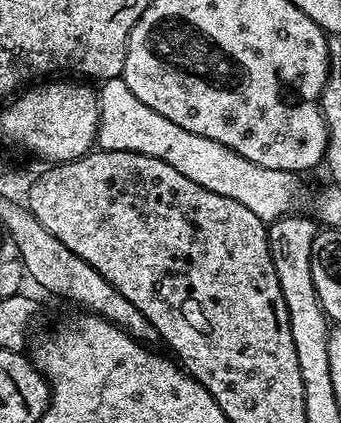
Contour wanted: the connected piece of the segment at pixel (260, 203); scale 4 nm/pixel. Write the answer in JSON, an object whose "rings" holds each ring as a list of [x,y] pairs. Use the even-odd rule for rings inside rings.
{"rings":[[[122,76],[106,79],[97,93],[100,108],[98,149],[141,152],[145,156],[165,160],[165,164],[177,168],[181,176],[189,176],[193,184],[201,184],[201,188],[209,188],[209,192],[217,192],[217,196],[229,196],[229,200],[237,200],[237,204],[245,204],[253,216],[268,224],[288,217],[294,211],[291,209],[303,194],[298,173],[261,168],[261,164],[245,160],[245,156],[225,148],[225,144],[217,144],[217,140],[197,136],[197,132],[189,132],[181,128],[181,124],[165,120],[161,112],[153,112],[149,104],[141,104],[141,100],[129,92],[129,84],[125,84]]]}

